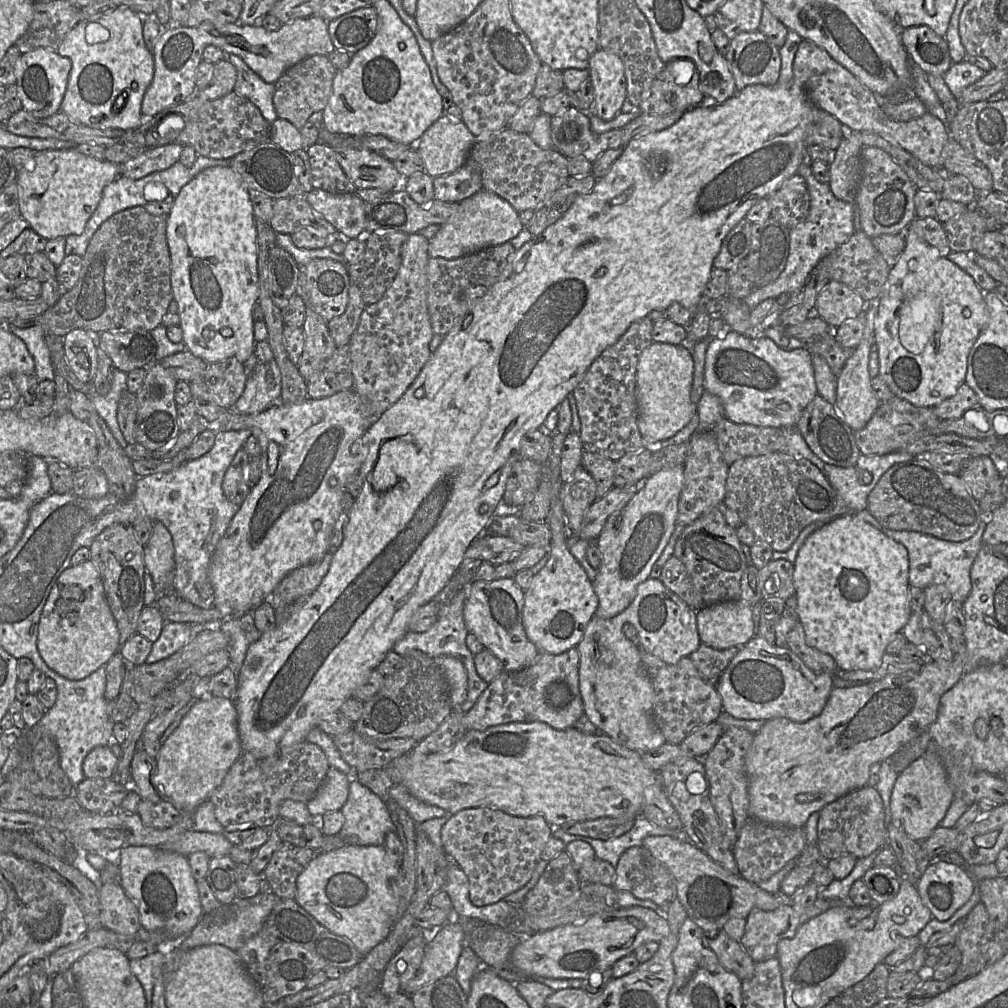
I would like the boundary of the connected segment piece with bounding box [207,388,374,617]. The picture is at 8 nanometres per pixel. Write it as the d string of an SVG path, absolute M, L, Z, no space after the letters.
M353 388L338 392L326 398L308 398L301 403L282 404L271 407L258 414L248 415L239 413L234 409L228 409L225 410L216 421L207 424L208 429L213 429L215 431L249 429L259 440L262 450L262 477L258 484L253 487L245 502L240 506L238 513L234 516L223 537L218 542L208 568L209 579L215 595L214 607L220 608L222 612L230 612L232 617L241 617L248 612L253 612L256 607L268 600L268 597L288 573L299 567L319 561L324 554L329 551L331 537L338 521L341 517L347 515L353 507L354 501L351 498L351 484L354 482L354 476L358 474L360 467L367 456L370 441L367 443L363 443L362 441L360 452L355 455L351 453L351 446L356 439L361 439L363 434L372 424L374 424L373 417L366 416L366 404Z

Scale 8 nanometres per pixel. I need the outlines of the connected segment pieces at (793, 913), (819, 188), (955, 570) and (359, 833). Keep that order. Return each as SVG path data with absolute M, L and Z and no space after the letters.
M817 898L811 906L798 908L793 906L790 899L790 902L784 902L777 909L772 911L764 911L755 908L746 918L745 932L740 943L754 962L760 962L775 957L777 944L780 940L793 937L805 922L841 902L847 901Z
M803 161L797 171L806 182L810 196L810 209L806 220L789 230L790 243L786 265L779 277L772 283L754 289L743 302L749 309L753 309L763 300L776 299L782 293L789 293L791 298L783 306L789 309L797 303L797 295L800 294L814 267L825 256L832 253L843 243L847 242L854 234L854 203L838 199L831 191L828 183L819 182L810 168L809 161Z
M868 510L856 513L861 520L871 524L887 536L902 544L908 551L909 558L909 584L912 587L925 589L932 584L942 584L947 587L953 601L962 602L972 590L970 571L972 564L983 546L982 536L989 517L985 515L976 533L969 539L961 542L951 542L914 531L896 531L886 528Z
M358 779L350 783L348 799L341 811L345 823L337 835L346 845L384 846L386 834L389 831L395 831L395 825L386 804Z

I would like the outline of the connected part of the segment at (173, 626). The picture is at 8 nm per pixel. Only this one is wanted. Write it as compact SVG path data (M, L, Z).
M167 620L160 637L152 645L146 663L153 664L170 657L187 645L203 629L207 629L207 627L203 627L199 623L183 623Z

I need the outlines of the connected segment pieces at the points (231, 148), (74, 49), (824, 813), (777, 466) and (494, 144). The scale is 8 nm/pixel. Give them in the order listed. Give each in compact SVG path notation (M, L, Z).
M232 91L225 96L207 101L197 118L189 120L171 143L191 146L198 155L213 159L231 159L237 154L270 140L271 124L259 108L246 97Z
M120 6L100 16L81 20L67 33L56 50L58 54L69 58L72 62L60 112L75 123L101 130L109 128L132 130L143 123L142 101L154 76L154 56L146 47L143 38L143 25L144 17L141 14L128 7Z
M866 785L825 805L820 811L817 836L817 846L824 861L841 855L863 858L882 849L886 843L888 845L884 805L877 789Z
M784 452L749 456L733 462L726 480L724 504L738 514L741 524L755 535L756 540L779 552L787 551L806 526L816 522L826 524L836 518L833 514L836 493L826 475L809 460Z
M505 127L492 135L476 138L470 153L481 169L483 190L507 200L519 213L535 211L569 178L569 159L555 149L542 149L528 133L519 133Z

